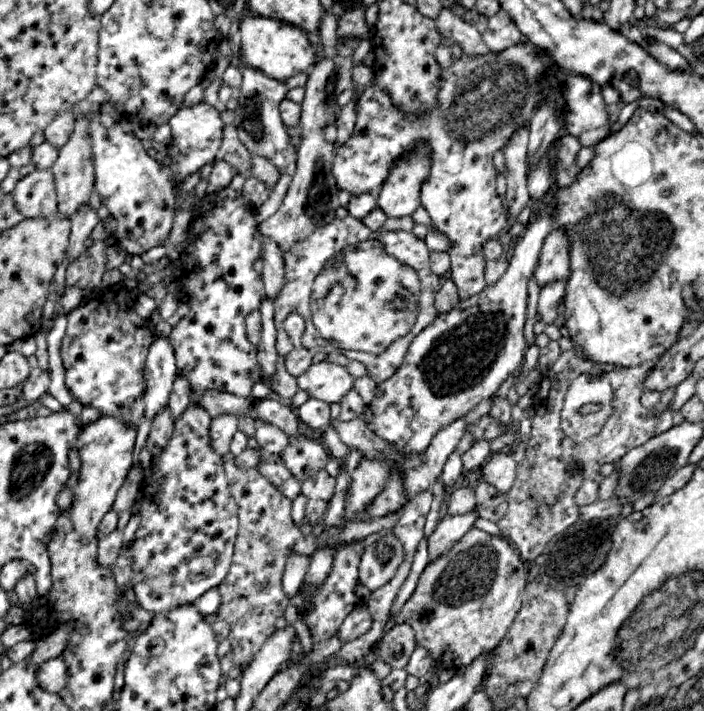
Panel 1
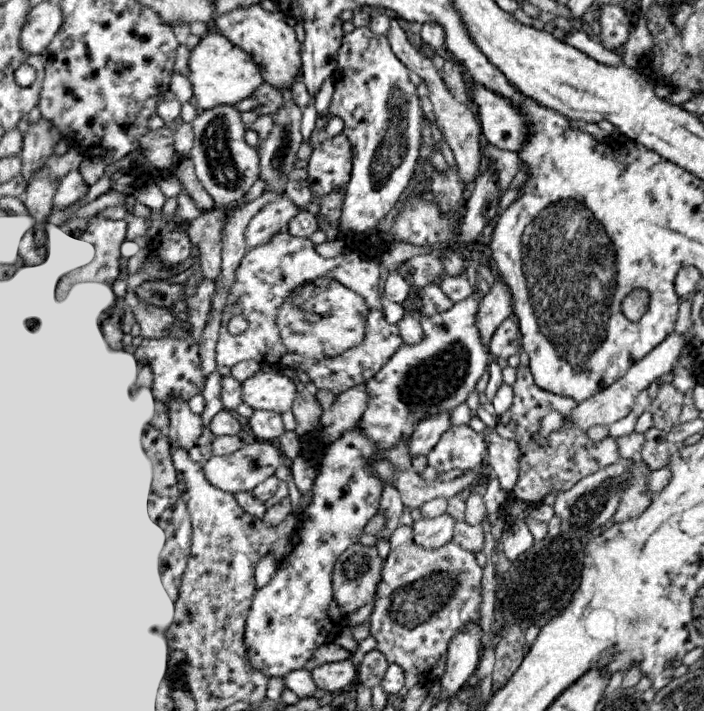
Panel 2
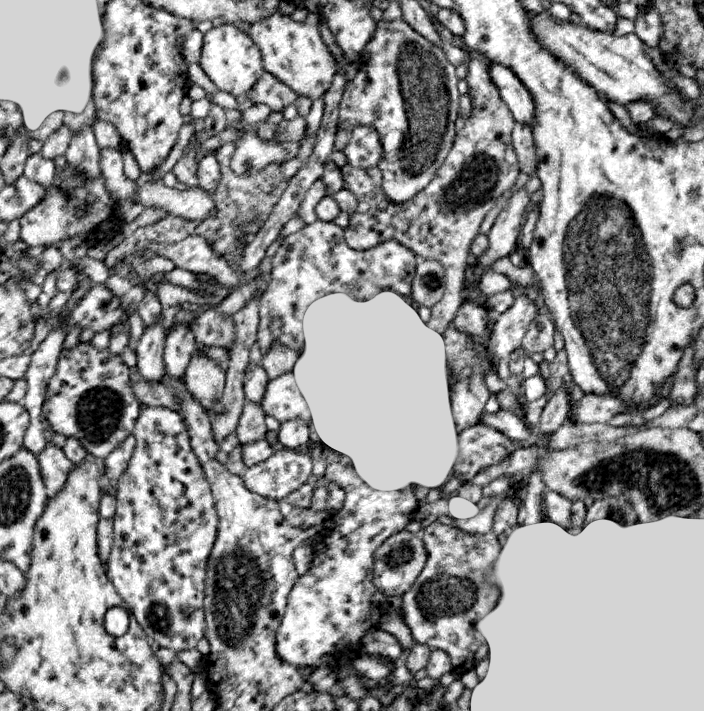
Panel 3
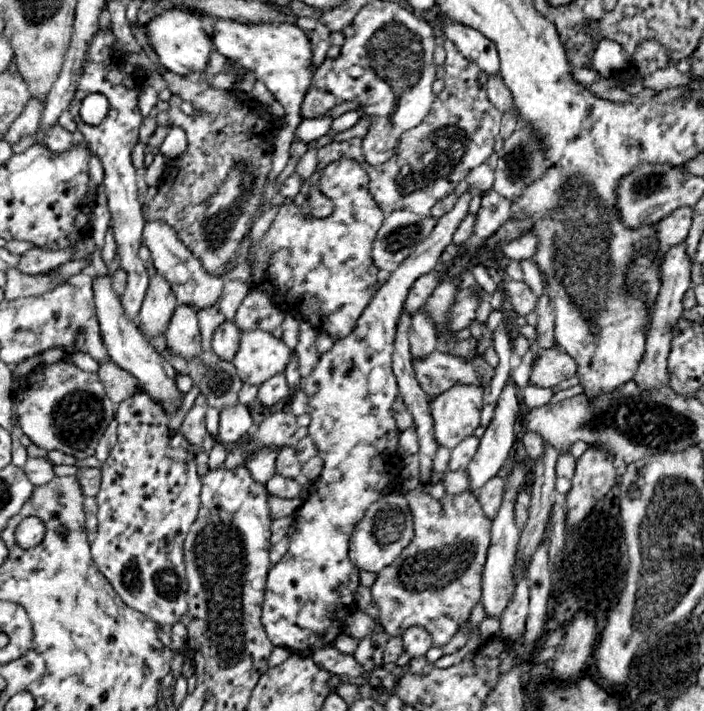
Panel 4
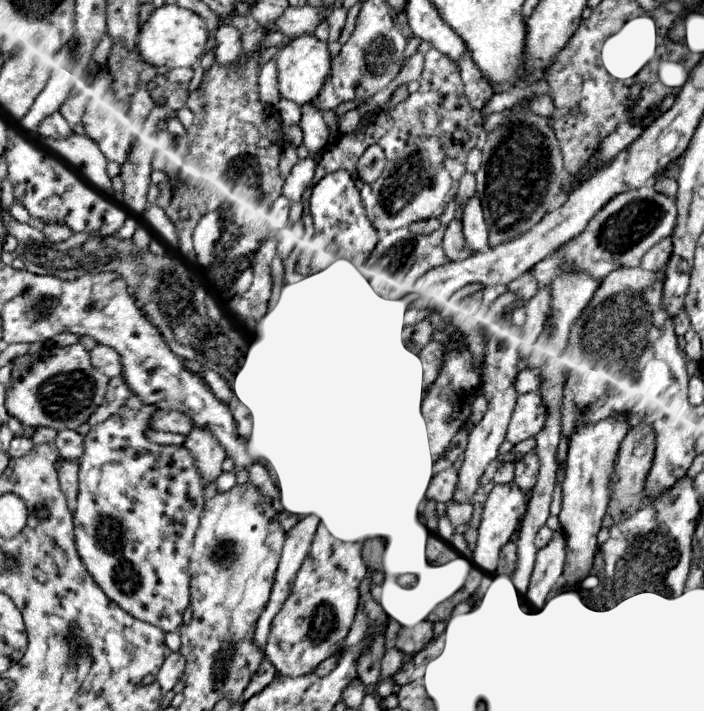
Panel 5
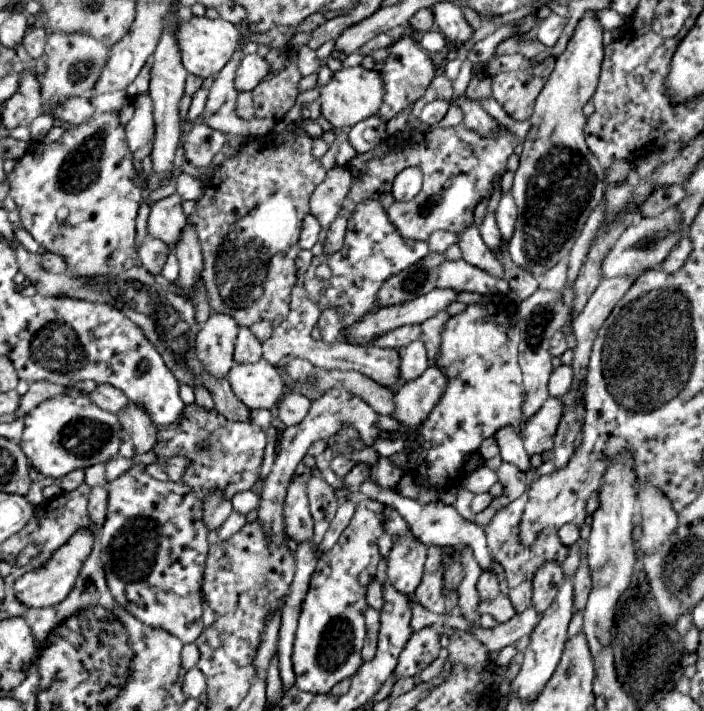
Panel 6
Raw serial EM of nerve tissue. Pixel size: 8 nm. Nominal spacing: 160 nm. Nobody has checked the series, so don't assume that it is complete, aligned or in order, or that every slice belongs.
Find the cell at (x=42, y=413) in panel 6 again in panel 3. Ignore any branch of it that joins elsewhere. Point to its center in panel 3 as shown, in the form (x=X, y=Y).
(x=89, y=400)

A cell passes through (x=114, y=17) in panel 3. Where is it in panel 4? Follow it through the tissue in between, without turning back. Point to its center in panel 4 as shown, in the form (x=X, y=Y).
(x=106, y=71)

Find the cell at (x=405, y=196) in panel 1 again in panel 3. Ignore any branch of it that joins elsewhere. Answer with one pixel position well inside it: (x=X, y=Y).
(x=405, y=89)

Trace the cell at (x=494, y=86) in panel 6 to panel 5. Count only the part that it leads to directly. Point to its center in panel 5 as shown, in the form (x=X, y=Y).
(x=477, y=90)

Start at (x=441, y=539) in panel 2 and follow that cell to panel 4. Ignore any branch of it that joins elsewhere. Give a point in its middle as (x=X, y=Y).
(x=494, y=446)

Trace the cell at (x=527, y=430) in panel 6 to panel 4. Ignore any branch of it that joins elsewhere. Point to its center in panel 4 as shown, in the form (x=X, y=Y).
(x=550, y=367)

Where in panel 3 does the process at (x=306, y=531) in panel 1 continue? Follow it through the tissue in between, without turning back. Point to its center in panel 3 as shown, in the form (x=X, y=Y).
(x=249, y=570)

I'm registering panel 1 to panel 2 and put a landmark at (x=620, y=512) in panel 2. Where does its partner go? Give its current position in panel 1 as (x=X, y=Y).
(x=663, y=492)

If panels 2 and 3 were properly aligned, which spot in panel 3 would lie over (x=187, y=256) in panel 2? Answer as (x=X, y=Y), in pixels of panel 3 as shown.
(x=224, y=244)

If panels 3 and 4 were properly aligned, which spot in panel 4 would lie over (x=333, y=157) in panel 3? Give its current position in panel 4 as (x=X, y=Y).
(x=303, y=135)

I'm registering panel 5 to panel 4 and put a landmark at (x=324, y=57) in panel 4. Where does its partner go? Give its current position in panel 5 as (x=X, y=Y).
(x=320, y=57)

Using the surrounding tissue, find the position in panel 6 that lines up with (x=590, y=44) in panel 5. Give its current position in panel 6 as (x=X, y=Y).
(x=621, y=65)

